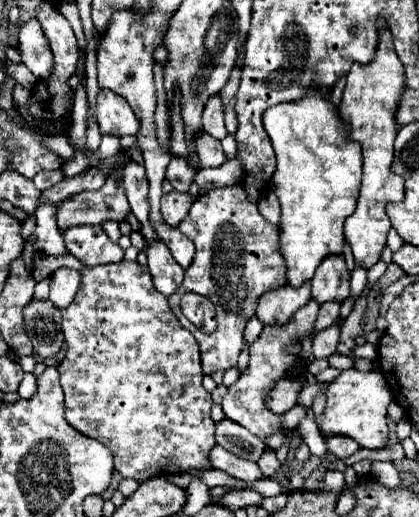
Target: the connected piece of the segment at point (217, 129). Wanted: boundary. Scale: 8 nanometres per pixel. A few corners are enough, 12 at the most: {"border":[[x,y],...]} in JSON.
{"border":[[220,95],[210,97],[202,111],[202,127],[214,139],[224,139]]}

